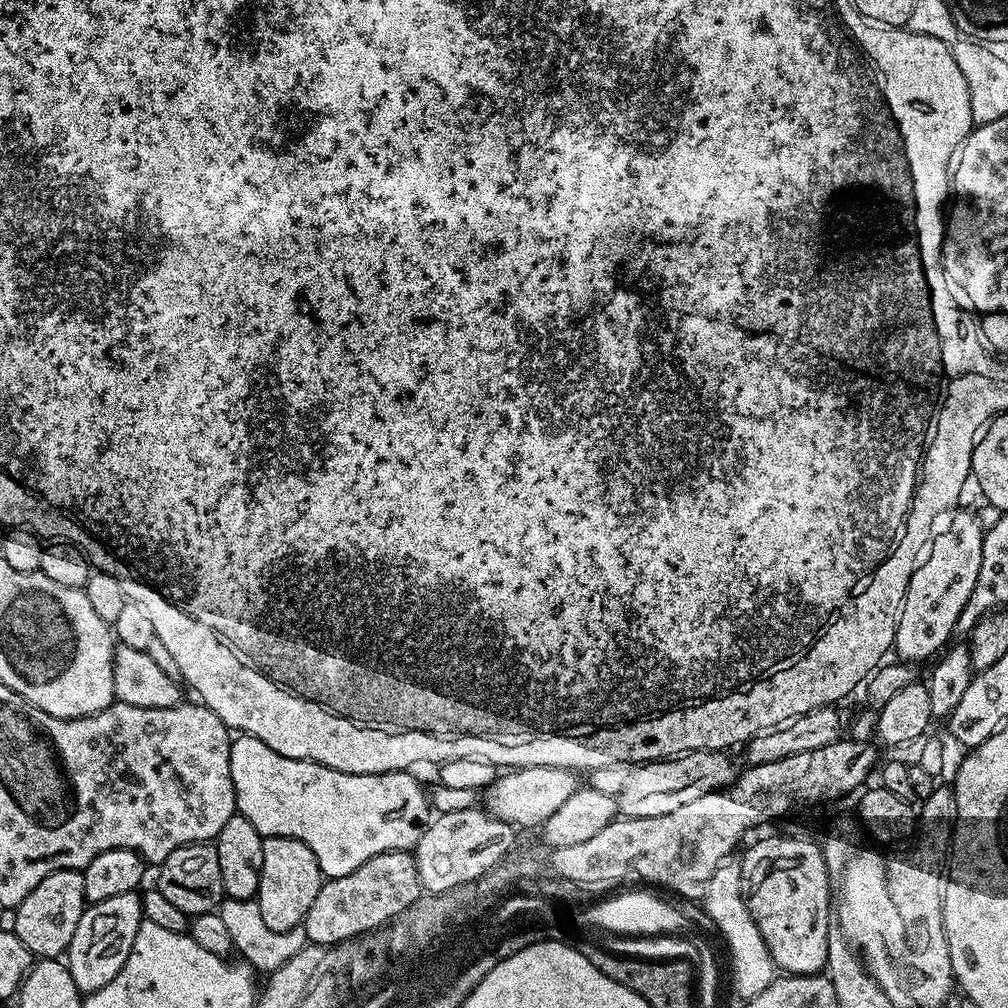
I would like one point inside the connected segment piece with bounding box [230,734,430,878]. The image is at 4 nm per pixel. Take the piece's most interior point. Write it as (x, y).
(346, 819)

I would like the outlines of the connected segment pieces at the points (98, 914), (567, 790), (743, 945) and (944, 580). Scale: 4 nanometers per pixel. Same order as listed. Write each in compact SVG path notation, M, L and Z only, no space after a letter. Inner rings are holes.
M127 892L85 907L66 953L66 963L74 978L74 986L78 986L82 994L102 990L102 986L106 986L106 982L114 982L114 974L126 966L134 938L138 938L138 930L145 919L141 901L136 892Z
M517 768L505 771L497 775L493 784L488 785L482 792L482 804L491 816L497 816L500 820L505 820L507 824L515 826L517 829L543 826L546 818L554 814L574 794L582 787L582 780L579 775L570 770L561 768Z
M722 862L716 868L716 873L710 878L710 882L708 883L708 888L704 892L702 897L702 907L705 912L707 912L708 916L713 920L716 924L716 931L722 937L724 935L724 940L728 943L728 952L732 955L732 988L737 992L738 995L741 996L744 1002L747 1002L752 999L752 997L757 996L758 994L762 994L762 990L766 990L766 986L770 986L770 982L776 979L778 975L778 969L775 964L772 963L772 955L768 953L768 947L766 946L766 942L762 938L762 934L758 930L758 926L754 922L754 918L750 914L750 910L748 909L745 897L742 895L742 888L740 892L740 884L742 885L742 868L739 863L732 864L733 862Z
M960 512L949 522L945 532L933 538L928 557L925 560L923 557L913 567L896 623L894 652L900 655L897 657L901 661L931 661L953 639L958 614L962 614L962 606L966 606L974 590L974 582L978 582L978 570L982 570L984 533L982 524L980 528L979 522L970 513Z

